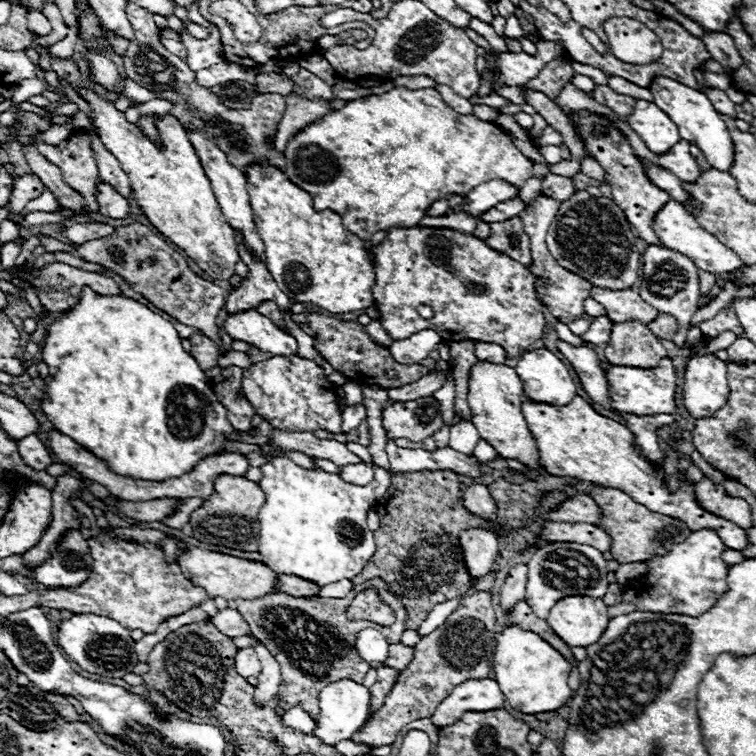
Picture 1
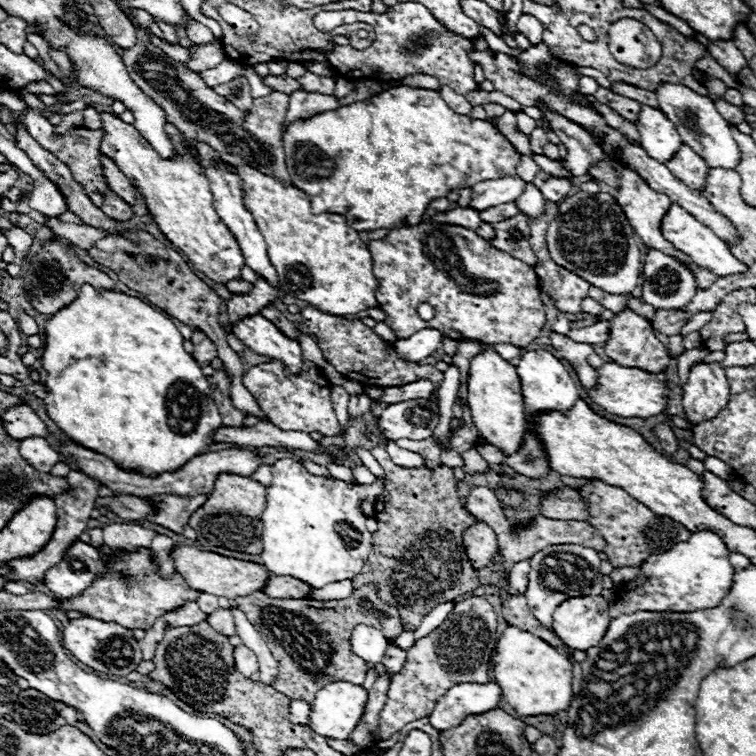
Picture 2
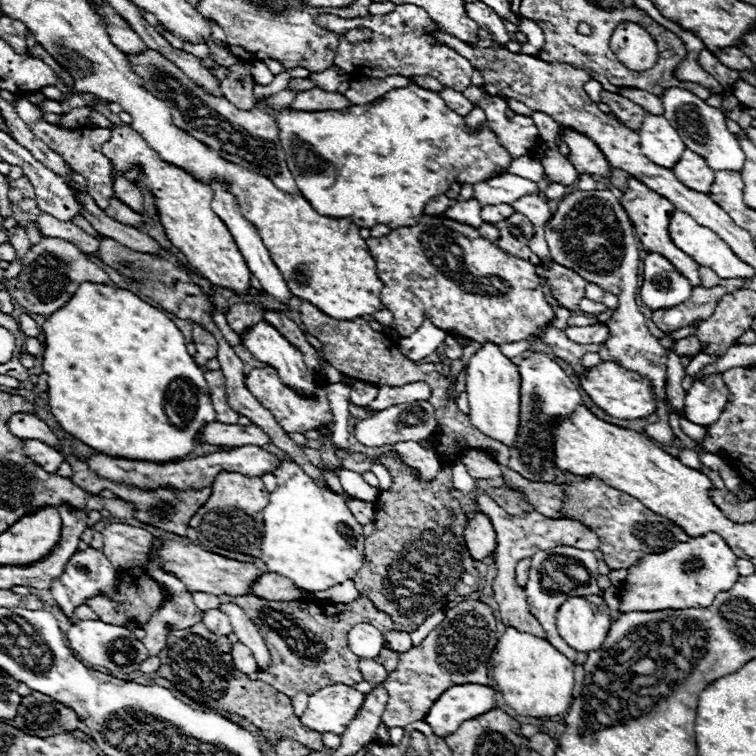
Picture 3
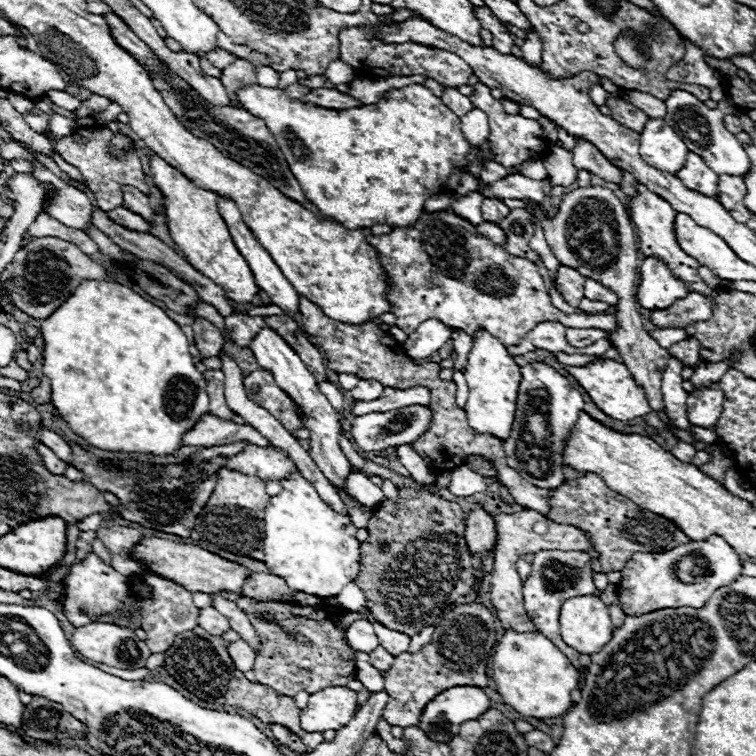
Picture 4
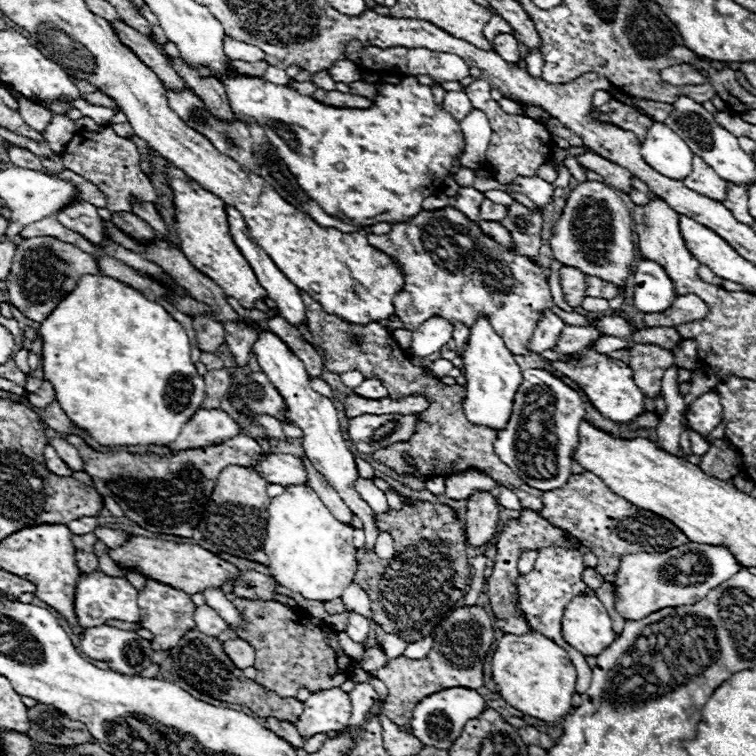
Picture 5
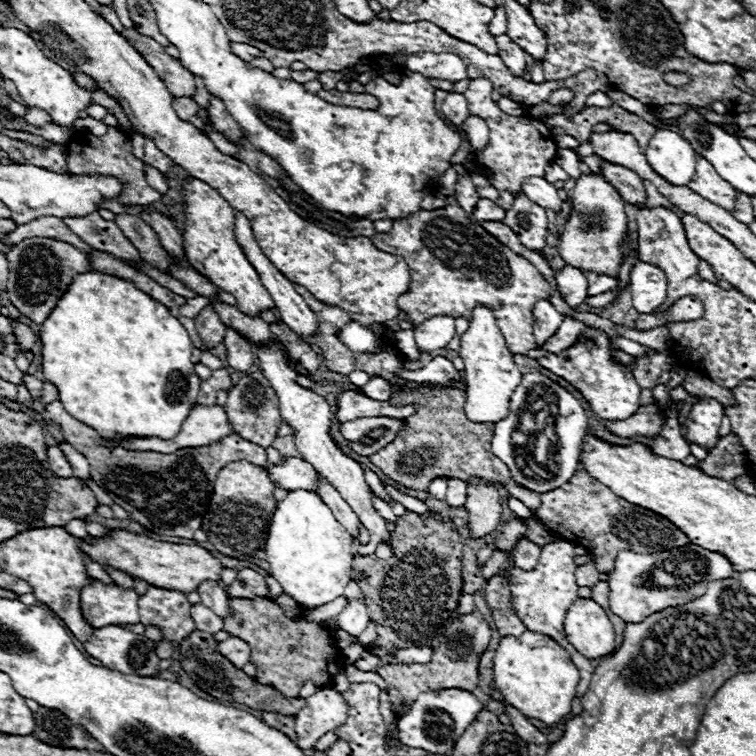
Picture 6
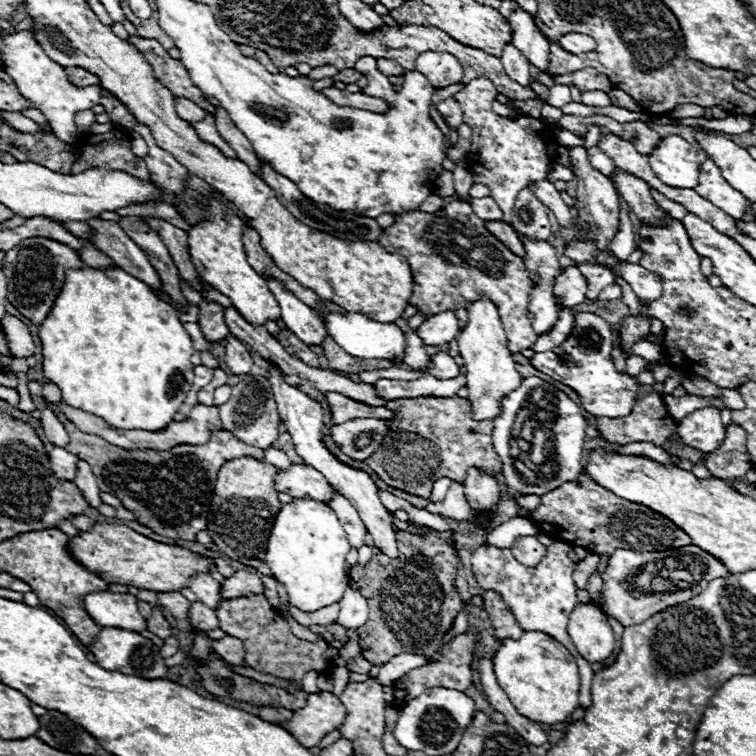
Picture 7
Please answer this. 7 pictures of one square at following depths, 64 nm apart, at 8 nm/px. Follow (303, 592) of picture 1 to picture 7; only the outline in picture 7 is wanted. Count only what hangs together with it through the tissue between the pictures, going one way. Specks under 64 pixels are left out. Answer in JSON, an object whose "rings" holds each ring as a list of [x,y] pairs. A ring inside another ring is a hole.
{"rings":[[[240,570],[240,572],[234,572],[230,578],[222,580],[220,592],[222,592],[224,600],[246,596],[246,594],[260,594],[262,592],[262,582],[260,582],[258,576]]]}

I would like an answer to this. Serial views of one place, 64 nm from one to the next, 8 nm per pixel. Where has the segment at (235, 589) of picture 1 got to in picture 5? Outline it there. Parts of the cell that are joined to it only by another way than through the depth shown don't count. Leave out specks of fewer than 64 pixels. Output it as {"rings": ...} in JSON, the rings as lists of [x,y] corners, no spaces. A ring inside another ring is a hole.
{"rings":[[[130,536],[122,546],[108,548],[108,556],[120,566],[132,568],[150,580],[156,580],[166,586],[174,586],[186,594],[196,594],[196,592],[202,592],[212,586],[220,588],[226,580],[236,582],[236,578],[240,574],[240,570],[236,566],[232,566],[230,562],[204,550],[202,546],[176,544],[176,542],[166,542],[166,540],[158,540],[158,538],[146,538],[146,536]]]}

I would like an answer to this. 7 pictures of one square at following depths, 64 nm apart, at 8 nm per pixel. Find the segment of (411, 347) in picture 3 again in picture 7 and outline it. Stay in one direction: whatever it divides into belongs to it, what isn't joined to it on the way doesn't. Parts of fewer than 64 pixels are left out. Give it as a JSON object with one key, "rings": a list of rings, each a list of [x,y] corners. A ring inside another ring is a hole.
{"rings":[[[446,310],[440,314],[430,316],[416,332],[424,344],[428,346],[440,346],[444,342],[454,340],[460,334],[460,326],[458,326],[458,318],[454,310]]]}

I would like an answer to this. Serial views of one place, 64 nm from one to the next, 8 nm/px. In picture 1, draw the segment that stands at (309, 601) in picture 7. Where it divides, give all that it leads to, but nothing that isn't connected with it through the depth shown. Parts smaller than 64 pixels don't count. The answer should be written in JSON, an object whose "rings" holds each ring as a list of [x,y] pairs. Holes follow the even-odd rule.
{"rings":[[[388,440],[386,453],[390,468],[375,466],[376,478],[368,486],[356,486],[344,482],[336,474],[314,472],[294,464],[290,458],[274,458],[262,466],[264,480],[262,490],[266,494],[266,504],[258,514],[260,522],[260,554],[262,562],[270,566],[276,574],[298,576],[318,586],[338,582],[342,578],[354,578],[366,566],[376,550],[374,536],[366,526],[368,508],[386,494],[390,486],[390,476],[396,472],[414,470],[452,470],[456,474],[480,476],[480,462],[460,454],[452,448],[438,448],[436,452],[411,450],[396,446]]]}

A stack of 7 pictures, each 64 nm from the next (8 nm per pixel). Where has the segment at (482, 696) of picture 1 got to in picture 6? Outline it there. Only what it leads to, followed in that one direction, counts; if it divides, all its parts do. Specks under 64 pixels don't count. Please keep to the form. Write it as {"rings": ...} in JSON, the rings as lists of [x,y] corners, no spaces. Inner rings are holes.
{"rings":[[[440,688],[424,692],[416,698],[410,710],[398,720],[398,734],[406,746],[422,748],[428,754],[450,754],[456,740],[464,734],[476,714],[482,710],[482,704],[472,692],[456,688]]]}

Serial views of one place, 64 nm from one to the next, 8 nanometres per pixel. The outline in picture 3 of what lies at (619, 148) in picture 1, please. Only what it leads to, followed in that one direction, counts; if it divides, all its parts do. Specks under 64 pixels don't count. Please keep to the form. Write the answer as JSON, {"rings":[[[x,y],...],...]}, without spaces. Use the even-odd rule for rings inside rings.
{"rings":[[[630,178],[630,180],[628,180],[628,190],[624,192],[624,196],[622,196],[620,202],[622,202],[626,214],[630,216],[630,222],[634,224],[634,230],[636,230],[636,234],[638,234],[638,238],[640,238],[642,248],[644,248],[646,252],[658,252],[658,254],[662,254],[664,258],[670,258],[672,266],[674,266],[682,276],[686,276],[694,288],[696,288],[696,286],[702,286],[702,284],[700,284],[700,274],[698,274],[698,264],[696,264],[688,254],[684,254],[680,248],[676,248],[676,244],[674,244],[672,238],[670,238],[668,224],[670,224],[670,216],[672,216],[672,212],[674,212],[674,206],[672,206],[666,198],[662,198],[660,194],[656,194],[654,190],[650,190],[648,186],[644,186],[642,182],[638,182],[636,178]]]}

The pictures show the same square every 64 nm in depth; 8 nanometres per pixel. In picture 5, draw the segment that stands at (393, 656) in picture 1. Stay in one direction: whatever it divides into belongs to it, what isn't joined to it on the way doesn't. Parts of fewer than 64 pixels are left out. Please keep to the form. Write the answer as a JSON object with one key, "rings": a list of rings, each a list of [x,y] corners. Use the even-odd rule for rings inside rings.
{"rings":[[[374,646],[374,648],[368,648],[366,650],[366,660],[360,662],[360,668],[366,670],[366,672],[374,672],[378,668],[386,666],[386,654],[382,652],[380,646]]]}

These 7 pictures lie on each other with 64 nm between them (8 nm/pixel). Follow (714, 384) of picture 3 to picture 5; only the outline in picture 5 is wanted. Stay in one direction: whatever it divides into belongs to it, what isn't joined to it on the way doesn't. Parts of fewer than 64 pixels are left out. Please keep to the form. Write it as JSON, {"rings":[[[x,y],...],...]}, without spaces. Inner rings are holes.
{"rings":[[[706,392],[700,398],[696,398],[686,414],[690,428],[698,432],[702,438],[706,438],[722,420],[722,404],[720,396],[716,392]]]}

